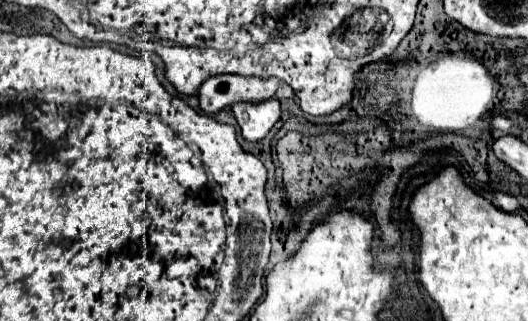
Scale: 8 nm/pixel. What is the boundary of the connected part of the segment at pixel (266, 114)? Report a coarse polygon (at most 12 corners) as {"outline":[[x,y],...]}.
{"outline":[[277,98],[235,102],[243,138],[259,142],[281,114]]}

